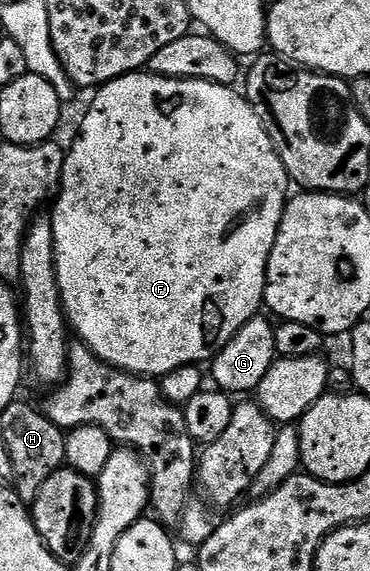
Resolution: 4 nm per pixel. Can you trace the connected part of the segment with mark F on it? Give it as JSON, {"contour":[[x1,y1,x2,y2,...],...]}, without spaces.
{"contour":[[137,71,137,72,134,72,134,73,128,73,128,74,127,74,127,75,125,75,125,76,124,76,124,77,119,77,119,78,118,78,118,79,114,79,114,80,113,80,113,81,108,81,108,82,106,82,106,84,104,84,104,85,101,85,101,86,99,86,99,88,97,88,97,89,96,89,96,90,95,90,95,93,94,93,94,96,96,96,96,98,94,98,94,99,93,99,93,101,92,101,92,106,90,106,90,107,89,107,89,109,88,109,88,114,86,114,86,115,85,115,85,117,84,117,84,122,82,122,82,123,81,123,81,125,80,125,80,138,78,138,78,139,77,139,77,141,76,141,76,142,74,142,74,143,73,143,73,145,72,145,72,146,70,146,70,147,69,147,69,146,67,146,67,149,66,149,66,156,65,156,65,159,64,159,64,170,63,170,63,171,62,171,62,175,61,175,61,176,60,176,60,184,59,184,59,186,58,186,58,192,57,192,57,193,56,193,56,194,55,194,55,197,54,197,54,202,55,202,55,201,56,201,56,206,54,206,54,207,52,207,52,206,51,206,51,209,50,209,50,212,51,212,51,214,52,214,52,226,53,226,53,227,54,227,54,251,55,251,55,252,56,252,56,278,57,278,57,279,58,279,58,287,59,287,59,288,60,288,60,302,62,302,62,303,63,303,63,304,64,304,64,315,65,315,65,318,66,318,66,320,67,320,67,322,68,322,68,324,69,324,69,326,70,326,70,329,71,329,71,332,72,332,72,333,73,333,73,334,75,334,75,336,76,336,76,333,77,333,77,335,78,335,78,336,80,336,80,337,77,337,77,338,79,338,79,340,80,340,80,341,81,341,81,342,83,342,83,344,85,344,85,345,87,345,87,346,88,346,88,349,89,349,89,350,90,350,90,351,94,351,94,355,95,355,95,356,96,356,96,357,97,357,97,358,98,358,98,359,102,359,102,360,103,360,103,361,105,361,105,362,106,362,106,364,107,364,107,365,113,365,113,367,115,367,115,369,124,369,124,370,125,370,125,371,127,371,127,373,138,373,138,374,140,374,140,376,142,376,142,377,151,377,151,378,153,378,153,379,159,379,159,378,161,378,161,377,164,377,164,376,166,376,166,374,167,374,167,373,168,373,168,372,172,372,172,371,174,371,174,369,175,369,175,368,180,368,180,367,182,367,182,366,183,366,183,365,197,365,197,366,199,366,199,365,200,365,200,364,201,364,201,363,203,363,203,362,202,362,202,361,204,361,204,363,208,363,208,362,211,362,211,360,212,360,212,358,213,358,213,357,215,357,215,355,216,355,216,353,217,353,217,352,218,352,218,350,219,350,219,349,221,349,221,348,222,348,222,347,226,347,226,343,230,343,230,339,231,339,231,338,232,338,232,336,233,336,233,335,235,335,235,333,237,333,237,332,238,332,238,330,240,330,240,328,242,328,242,327,243,327,243,326,244,326,244,324,245,324,245,323,246,323,246,322,247,322,247,321,248,321,248,320,250,320,250,318,251,318,251,317,255,317,255,316,257,316,257,314,259,314,259,313,260,313,260,312,261,312,261,309,262,309,262,306,263,306,263,305,264,305,264,288,265,288,265,287,266,287,266,271,267,271,267,270,268,270,268,260,269,260,269,259,270,259,270,255,271,255,271,254,272,254,272,248,273,248,273,247,274,247,274,243,275,243,275,242,276,242,276,236,277,236,277,235,278,235,278,231,279,231,279,230,280,230,280,224,281,224,281,223,282,223,282,215,283,215,283,214,284,214,284,206,285,206,285,204,286,204,286,202,287,202,287,201,288,201,288,200,289,200,289,197,290,197,290,192,289,192,289,193,288,193,288,185,289,185,289,186,290,186,290,178,289,178,289,176,288,176,288,172,287,172,287,171,286,171,286,167,285,167,285,166,284,166,284,164,283,164,283,163,282,163,282,159,281,159,281,158,280,158,280,156,278,156,278,155,277,155,277,154,276,154,276,148,275,148,275,147,274,147,274,143,273,143,273,142,272,142,272,140,271,140,271,139,270,139,270,135,269,135,269,134,268,134,268,132,267,132,267,131,266,131,266,127,262,127,262,119,258,119,258,115,257,115,257,114,256,114,256,113,255,113,255,112,254,112,254,111,253,111,253,110,252,110,252,108,251,108,251,107,250,107,250,103,249,103,249,102,248,102,248,98,247,98,247,96,244,96,244,95,241,95,241,94,240,94,240,97,239,97,239,95,238,95,238,94,236,94,236,93,235,93,235,92,236,92,236,91,237,91,237,90,236,90,236,89,235,89,235,88,232,88,232,87,229,87,229,86,226,86,226,85,219,85,219,84,218,84,218,83,210,83,210,82,209,82,209,81,199,81,199,80,198,80,198,79,178,79,178,78,177,78,177,77,160,77,160,76,158,76,158,74,156,74,156,73,150,73,150,72,147,72,147,71]]}

